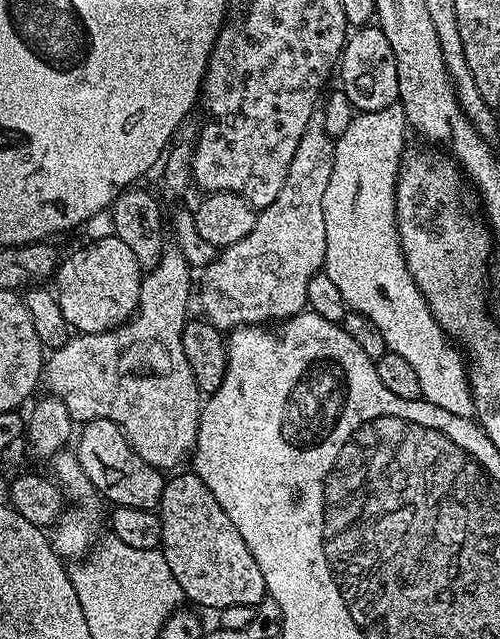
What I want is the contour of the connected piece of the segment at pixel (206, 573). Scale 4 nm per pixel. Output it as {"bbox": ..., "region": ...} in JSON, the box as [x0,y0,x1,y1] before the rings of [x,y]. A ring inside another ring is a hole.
{"bbox":[159,471,267,610],"region":[[[181,471],[173,474],[178,476],[170,475],[166,479],[159,515],[163,526],[160,550],[167,558],[167,566],[171,566],[171,574],[175,574],[175,582],[179,582],[182,597],[186,601],[194,600],[195,603],[214,610],[240,604],[254,606],[260,604],[266,599],[267,593],[263,570],[259,570],[259,562],[251,558],[251,550],[247,550],[247,542],[243,542],[239,530],[235,530],[231,518],[227,518],[227,514],[223,511],[223,506],[215,502],[215,494],[211,494],[211,490],[203,486],[203,482],[193,471]]]}

